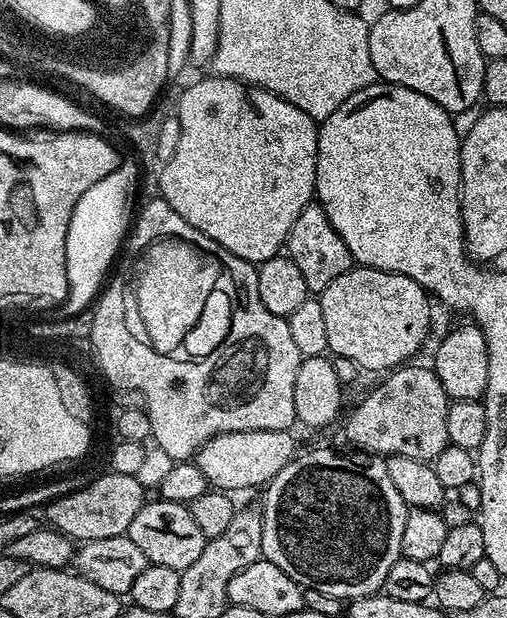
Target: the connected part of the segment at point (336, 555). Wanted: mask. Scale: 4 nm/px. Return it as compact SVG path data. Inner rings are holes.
M314 448L311 452L304 453L305 451L303 451L301 454L295 455L294 460L288 462L288 466L284 466L284 470L280 470L280 474L276 474L276 478L272 478L270 483L265 485L266 505L261 505L260 508L263 557L268 562L272 562L272 566L280 566L280 570L284 570L284 574L288 574L288 578L292 578L292 582L296 582L302 589L318 590L321 594L331 595L343 602L383 591L388 578L388 570L392 570L394 563L402 556L400 538L404 538L404 522L408 511L404 498L400 498L396 486L392 486L392 482L388 478L388 466L385 459L381 455L371 455L361 450L350 451L352 452L337 452L334 448Z

